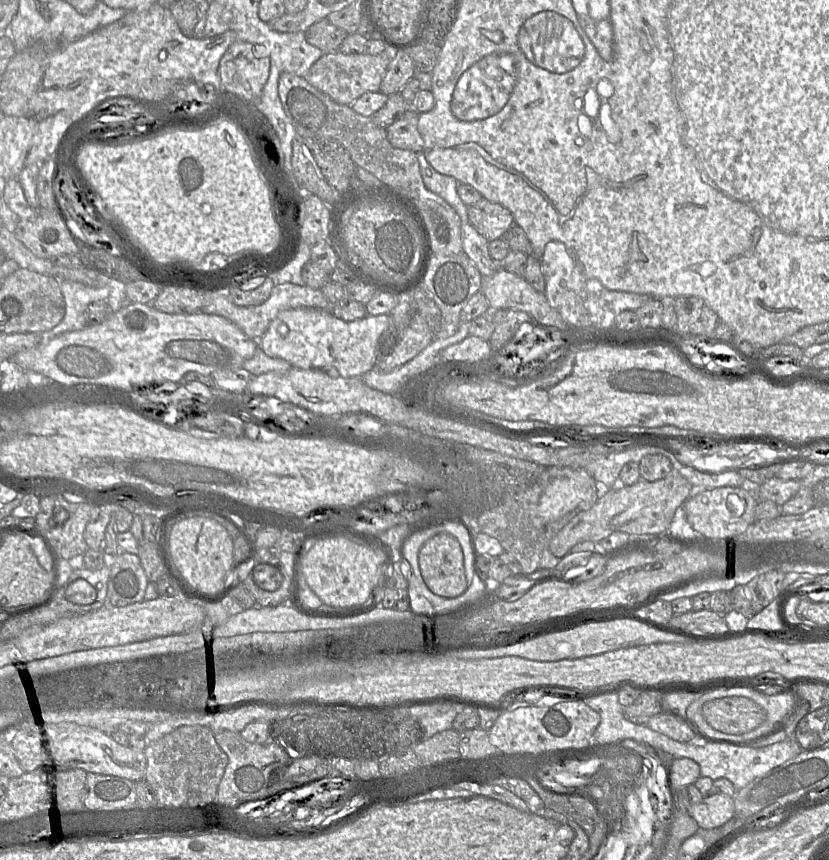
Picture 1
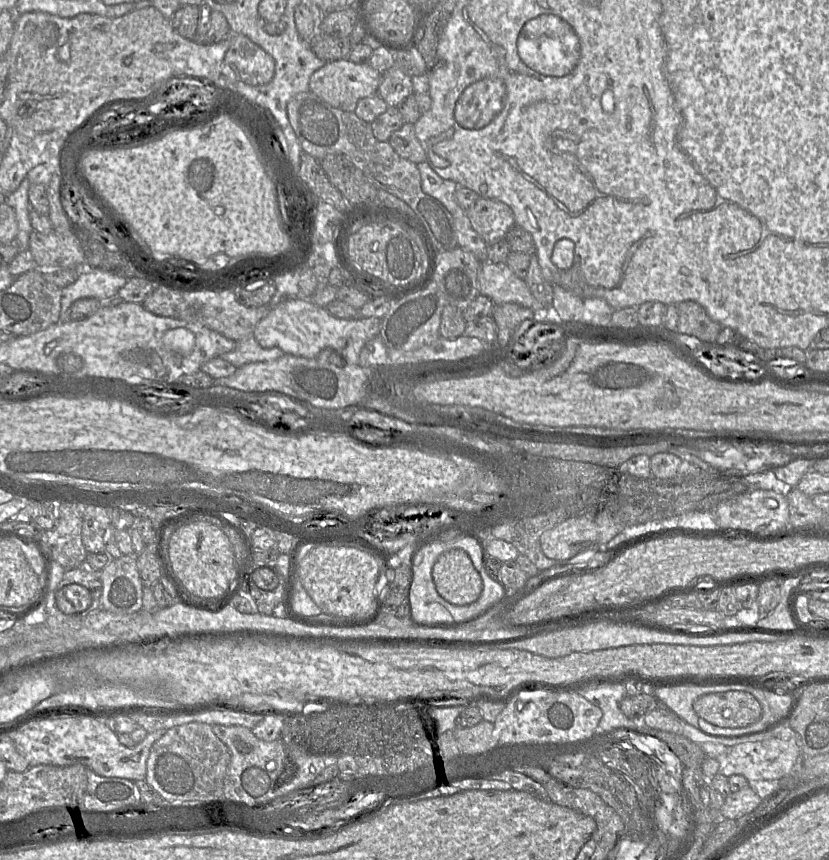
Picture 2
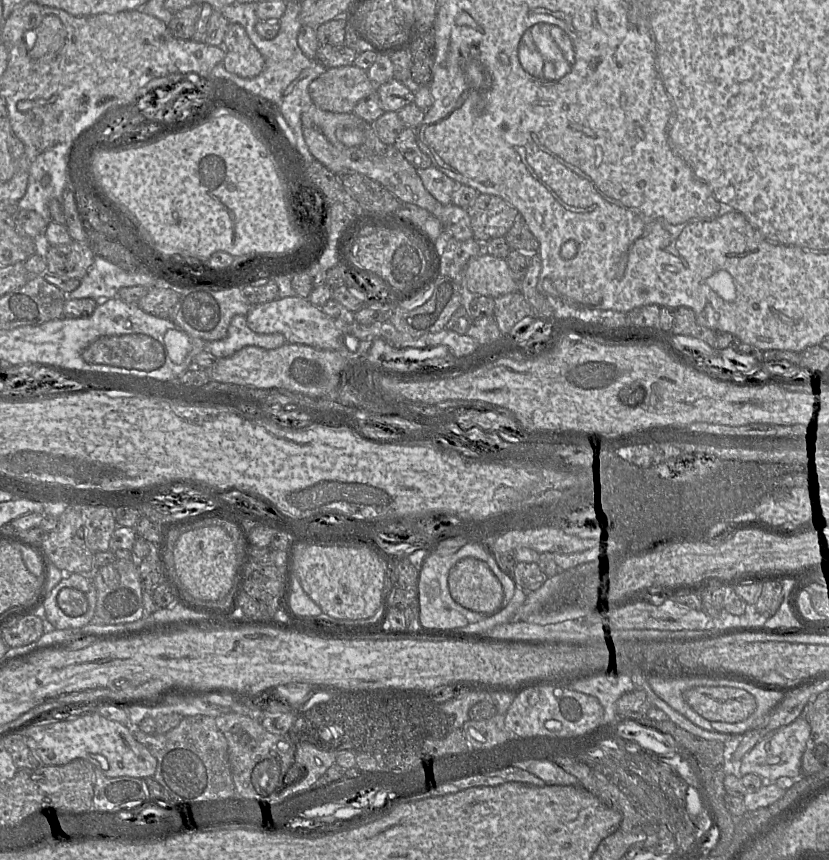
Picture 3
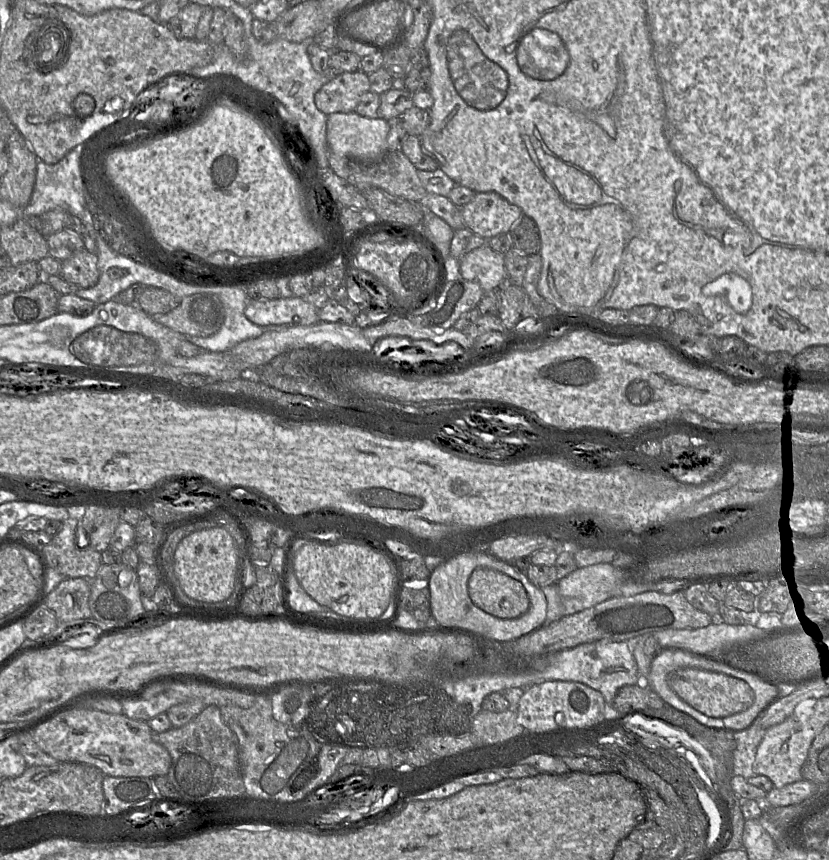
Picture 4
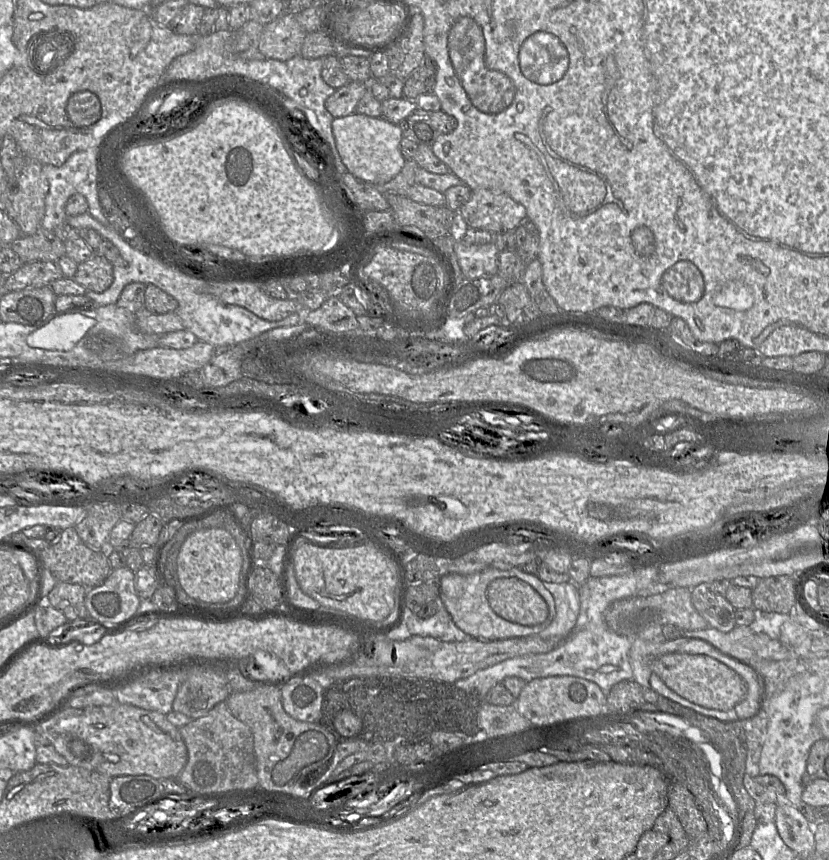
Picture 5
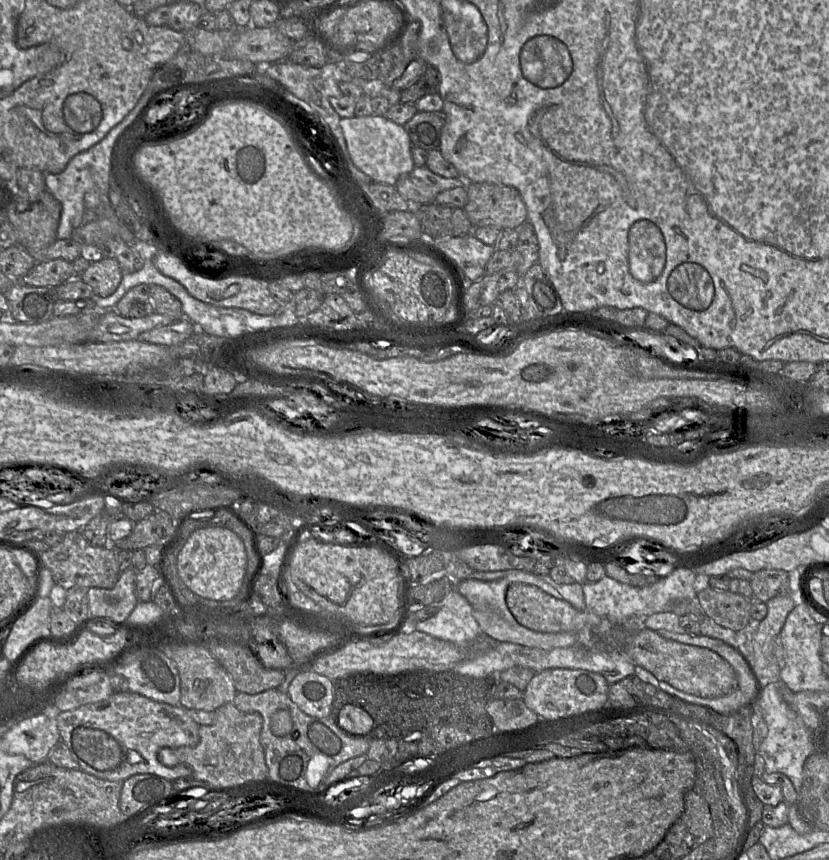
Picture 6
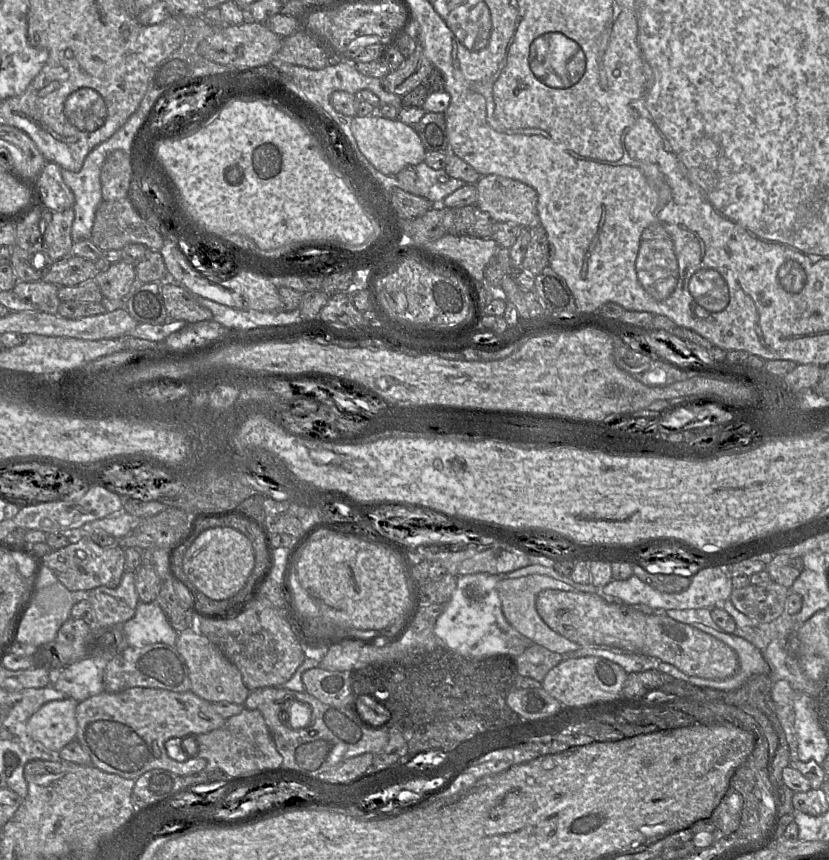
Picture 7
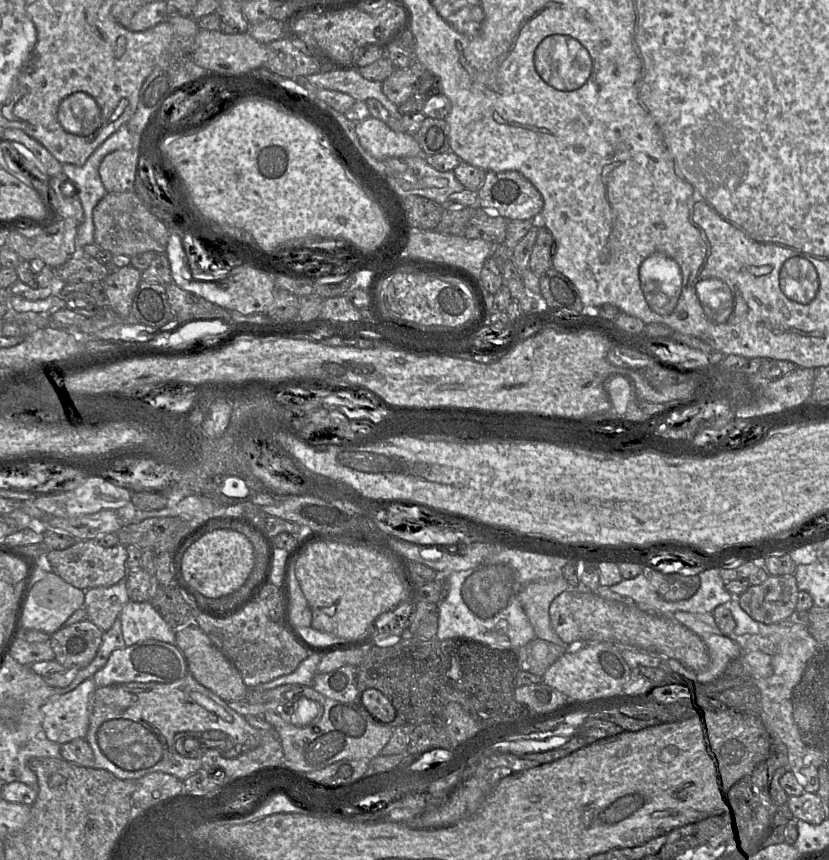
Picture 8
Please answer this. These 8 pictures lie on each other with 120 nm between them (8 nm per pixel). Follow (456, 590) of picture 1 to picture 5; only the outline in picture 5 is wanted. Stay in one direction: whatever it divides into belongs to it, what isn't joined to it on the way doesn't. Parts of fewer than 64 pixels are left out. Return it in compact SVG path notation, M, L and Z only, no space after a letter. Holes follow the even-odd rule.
M497 578L487 588L487 600L501 618L535 626L548 617L548 607L540 594L519 578Z

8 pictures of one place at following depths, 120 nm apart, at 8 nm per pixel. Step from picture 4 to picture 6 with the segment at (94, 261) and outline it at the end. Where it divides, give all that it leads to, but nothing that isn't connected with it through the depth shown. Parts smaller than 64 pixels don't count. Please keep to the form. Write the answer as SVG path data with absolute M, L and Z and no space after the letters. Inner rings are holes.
M104 257L100 261L90 263L79 277L95 295L107 297L119 286L123 278L123 270L115 258Z

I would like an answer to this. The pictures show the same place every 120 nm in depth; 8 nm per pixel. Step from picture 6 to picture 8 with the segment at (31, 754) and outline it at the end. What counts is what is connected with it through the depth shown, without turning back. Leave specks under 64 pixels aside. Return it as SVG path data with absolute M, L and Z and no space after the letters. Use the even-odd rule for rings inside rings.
M88 678L72 691L52 696L42 706L43 728L49 740L65 744L74 739L85 739L89 729L89 700L97 686L93 678Z

